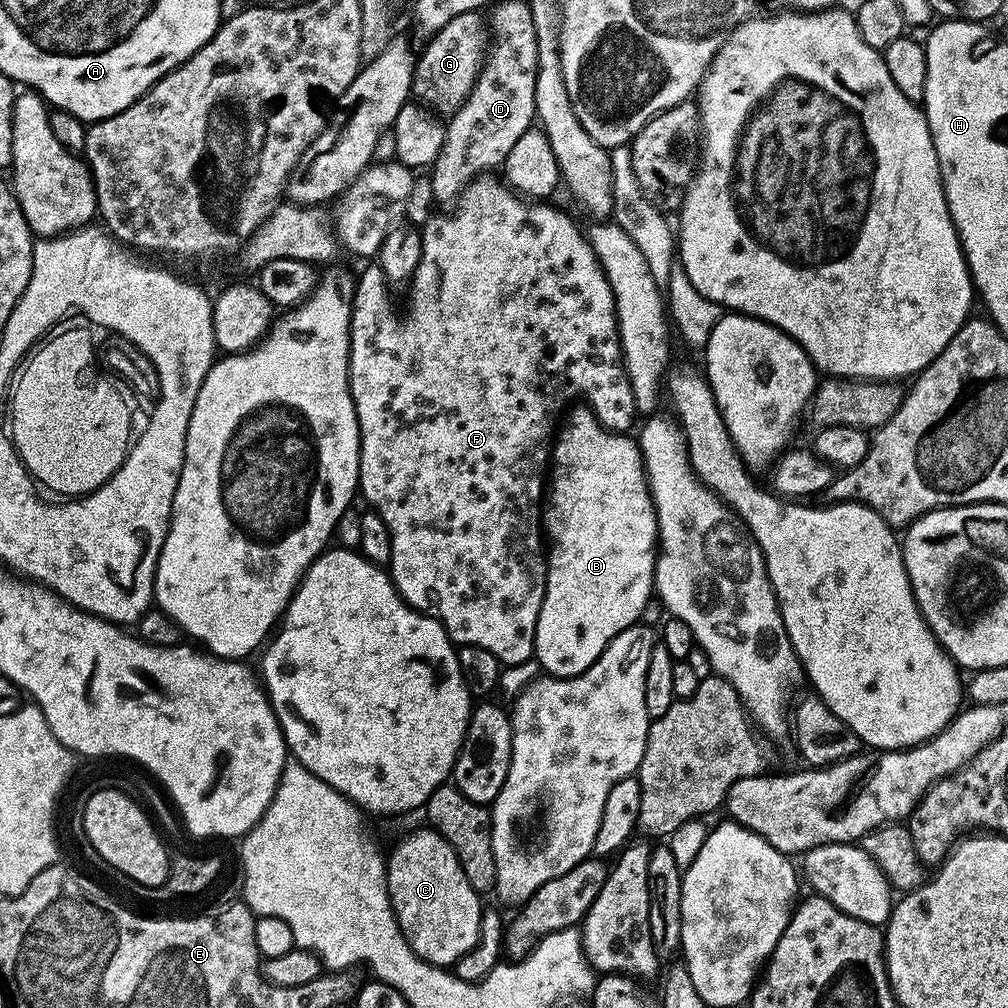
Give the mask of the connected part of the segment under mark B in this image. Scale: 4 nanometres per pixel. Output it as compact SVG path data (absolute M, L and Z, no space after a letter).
M587 406L581 408L573 407L558 439L554 444L555 467L550 472L550 503L546 508L546 536L550 541L550 555L548 556L548 589L542 606L542 614L538 618L538 630L536 631L536 655L541 669L549 677L557 680L569 680L580 676L628 628L637 627L641 623L640 615L648 608L648 603L654 600L654 589L656 587L656 557L658 555L658 535L660 527L656 522L656 505L652 502L652 492L648 487L648 476L644 471L644 456L640 452L639 443L631 435L617 434L608 431L600 424L596 413Z

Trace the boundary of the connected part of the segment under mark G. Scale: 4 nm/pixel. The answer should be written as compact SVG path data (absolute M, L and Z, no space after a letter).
M479 11L462 14L431 37L432 45L419 57L416 66L414 96L425 108L444 118L456 115L470 98L479 82L490 52L490 32L484 29L483 15Z

